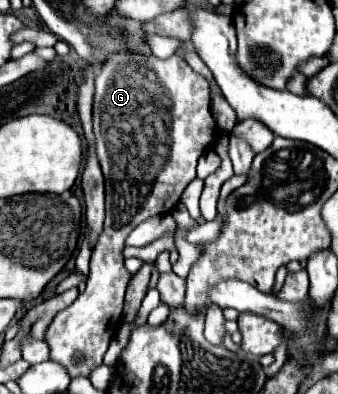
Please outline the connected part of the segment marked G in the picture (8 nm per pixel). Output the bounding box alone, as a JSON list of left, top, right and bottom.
[46,54,218,376]

